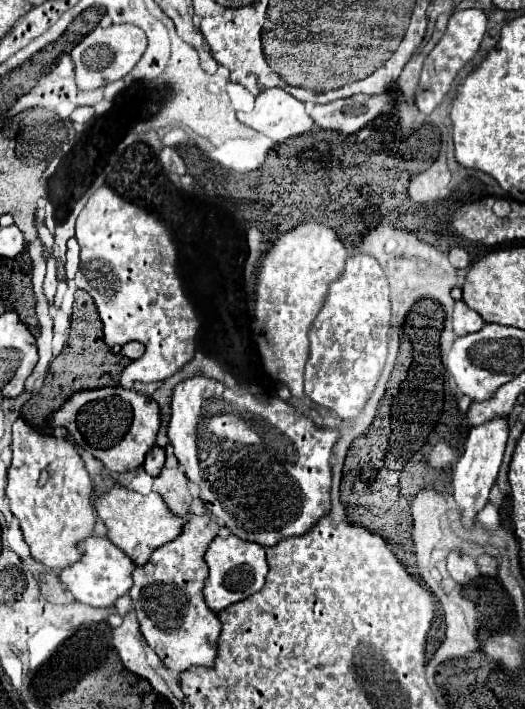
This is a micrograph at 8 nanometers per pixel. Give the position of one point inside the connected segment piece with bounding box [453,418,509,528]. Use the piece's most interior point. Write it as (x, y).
(476, 471)

